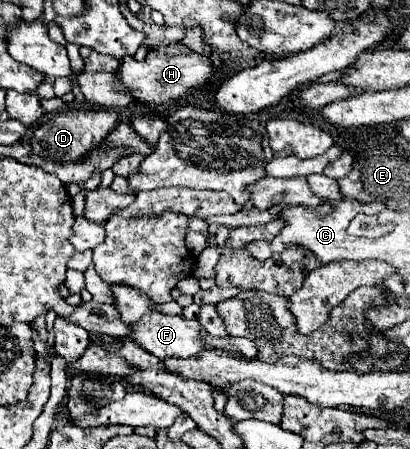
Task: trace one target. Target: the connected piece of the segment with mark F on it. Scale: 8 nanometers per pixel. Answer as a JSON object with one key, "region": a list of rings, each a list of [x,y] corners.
{"region":[[[150,313],[144,315],[140,323],[130,325],[132,333],[130,339],[134,339],[140,347],[144,347],[148,353],[156,355],[158,359],[166,357],[198,357],[206,345],[202,343],[200,333],[204,327],[200,325],[198,319],[186,319],[182,315],[164,315],[164,313]]]}

